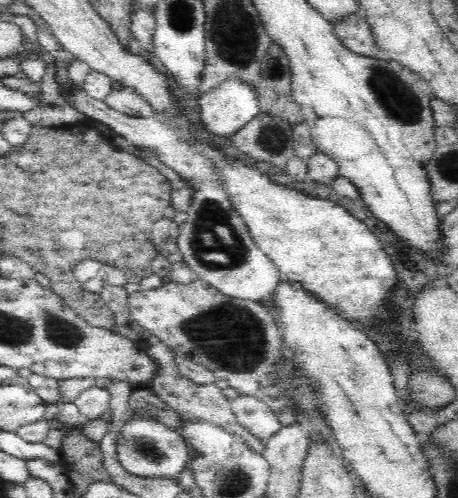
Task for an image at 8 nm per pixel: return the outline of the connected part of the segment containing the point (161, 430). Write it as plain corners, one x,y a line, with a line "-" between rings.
134,415
124,420
114,436
118,461
126,472
136,477
170,479
179,482
184,469
188,469
189,448
178,430
170,428
163,419
148,415

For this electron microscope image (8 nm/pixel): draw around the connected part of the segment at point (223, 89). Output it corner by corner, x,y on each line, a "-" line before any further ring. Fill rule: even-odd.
228,81
200,96
200,120
216,138
234,138
260,114
257,94
240,81

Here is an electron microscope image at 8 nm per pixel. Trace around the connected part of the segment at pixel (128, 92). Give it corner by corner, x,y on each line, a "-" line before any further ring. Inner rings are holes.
115,86
105,101
118,112
133,117
152,117
155,108
133,86

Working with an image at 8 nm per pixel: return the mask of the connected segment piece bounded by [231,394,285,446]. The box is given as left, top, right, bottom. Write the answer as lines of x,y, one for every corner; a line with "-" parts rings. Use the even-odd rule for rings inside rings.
242,394
231,400
236,425
254,435
262,445
280,432
285,424
270,405
250,394

